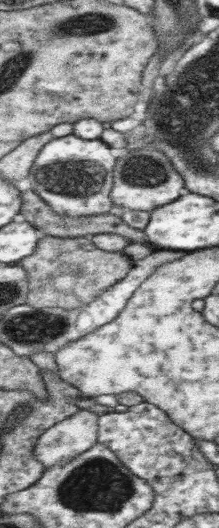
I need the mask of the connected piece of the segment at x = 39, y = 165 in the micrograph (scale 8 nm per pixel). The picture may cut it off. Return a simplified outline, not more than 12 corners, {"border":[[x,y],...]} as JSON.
{"border":[[77,134],[54,139],[41,151],[33,176],[67,160],[95,160],[113,168],[101,140]]}

